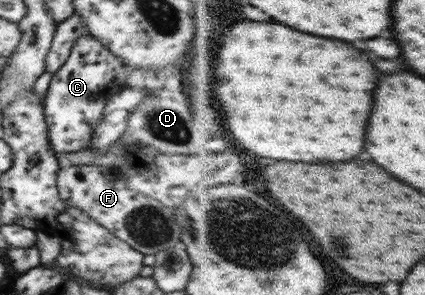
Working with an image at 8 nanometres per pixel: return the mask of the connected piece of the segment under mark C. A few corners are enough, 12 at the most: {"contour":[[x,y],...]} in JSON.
{"contour":[[77,38],[45,92],[49,143],[87,148],[124,63]]}

